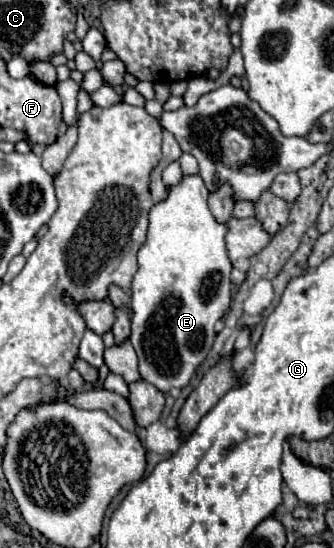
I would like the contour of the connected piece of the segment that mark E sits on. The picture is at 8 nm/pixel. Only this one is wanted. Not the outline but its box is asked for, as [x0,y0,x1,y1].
[131,176,231,392]

